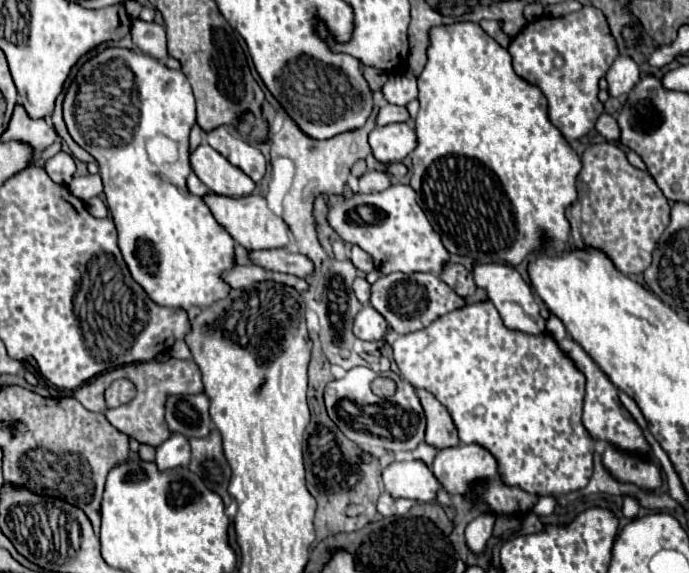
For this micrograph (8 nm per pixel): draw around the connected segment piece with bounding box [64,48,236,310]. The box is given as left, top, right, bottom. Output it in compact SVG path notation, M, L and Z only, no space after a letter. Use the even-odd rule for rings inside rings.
M106 48L92 60L88 60L76 80L70 84L64 100L64 120L70 136L100 164L100 176L104 182L104 194L108 210L118 230L118 246L132 278L144 288L144 292L158 306L168 308L208 308L216 300L228 296L230 286L224 282L222 272L236 266L234 262L234 238L220 226L206 206L206 202L186 188L186 178L192 172L188 160L188 134L196 124L196 106L190 82L182 70L170 70L156 62L152 56L138 54L124 48ZM122 70L130 72L132 84L124 86ZM167 137L178 146L178 160L163 165L150 162L146 143L150 139Z

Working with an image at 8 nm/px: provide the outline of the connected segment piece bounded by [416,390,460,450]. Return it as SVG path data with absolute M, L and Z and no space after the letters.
M418 390L416 394L426 414L424 442L436 450L458 446L460 440L456 434L456 426L452 426L452 418L448 418L448 410L444 410L444 406L440 406L440 402L436 402L436 398L428 394L428 390Z

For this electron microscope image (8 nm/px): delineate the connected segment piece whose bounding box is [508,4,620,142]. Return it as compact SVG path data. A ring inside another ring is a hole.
M588 4L562 18L542 16L530 22L510 42L508 52L512 56L514 72L544 92L548 98L550 122L568 142L580 140L594 128L598 116L604 112L604 106L598 100L598 82L620 54L602 10Z

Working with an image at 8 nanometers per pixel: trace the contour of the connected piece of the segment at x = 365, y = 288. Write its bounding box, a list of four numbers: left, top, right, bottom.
[352,276,370,304]

